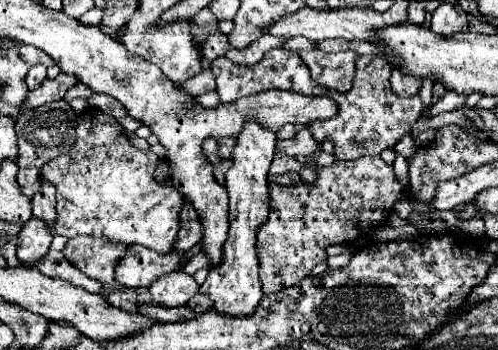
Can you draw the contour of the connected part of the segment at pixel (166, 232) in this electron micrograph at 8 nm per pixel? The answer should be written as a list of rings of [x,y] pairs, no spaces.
[[[87,108],[79,114],[75,134],[76,143],[68,155],[53,158],[41,168],[43,176],[57,188],[55,234],[61,234],[65,238],[85,234],[109,238],[113,242],[141,244],[145,248],[153,248],[159,254],[167,254],[169,250],[173,250],[173,242],[181,228],[179,212],[183,208],[183,196],[169,182],[159,184],[155,180],[155,168],[161,158],[155,158],[151,152],[141,152],[131,146],[121,124],[113,116],[93,108]]]

